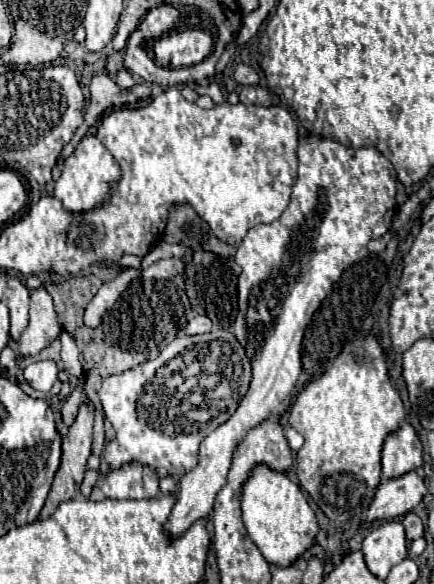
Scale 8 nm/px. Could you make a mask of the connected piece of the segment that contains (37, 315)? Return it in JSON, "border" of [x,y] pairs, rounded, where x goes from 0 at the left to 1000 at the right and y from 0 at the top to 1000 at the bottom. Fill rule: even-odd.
{"border":[[[104,491],[71,498],[67,557],[39,584],[44,604],[53,611],[85,608],[118,584],[127,584],[136,577],[136,570],[141,570],[141,557],[131,553],[131,536],[122,529],[118,505],[104,498]]]}

